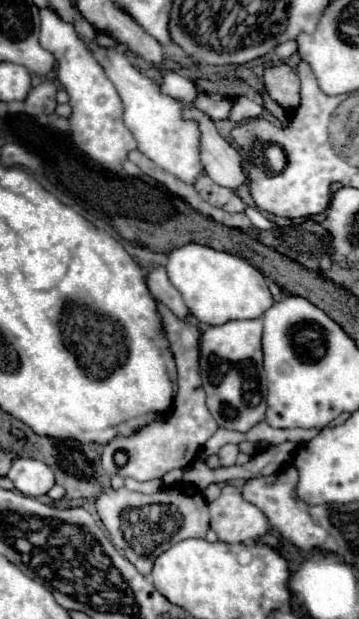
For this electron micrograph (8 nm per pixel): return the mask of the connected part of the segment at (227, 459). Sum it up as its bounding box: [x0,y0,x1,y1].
[219,445,239,467]

